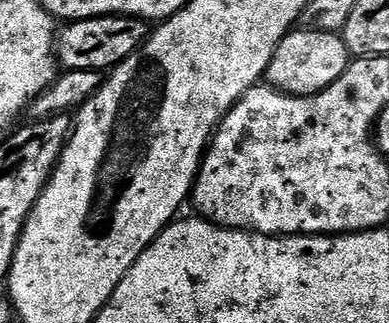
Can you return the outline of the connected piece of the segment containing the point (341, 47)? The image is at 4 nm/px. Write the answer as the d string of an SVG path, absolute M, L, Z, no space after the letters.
M299 27L288 33L286 39L275 48L265 81L272 89L287 93L290 97L311 97L330 87L347 70L348 64L347 44L340 34Z

